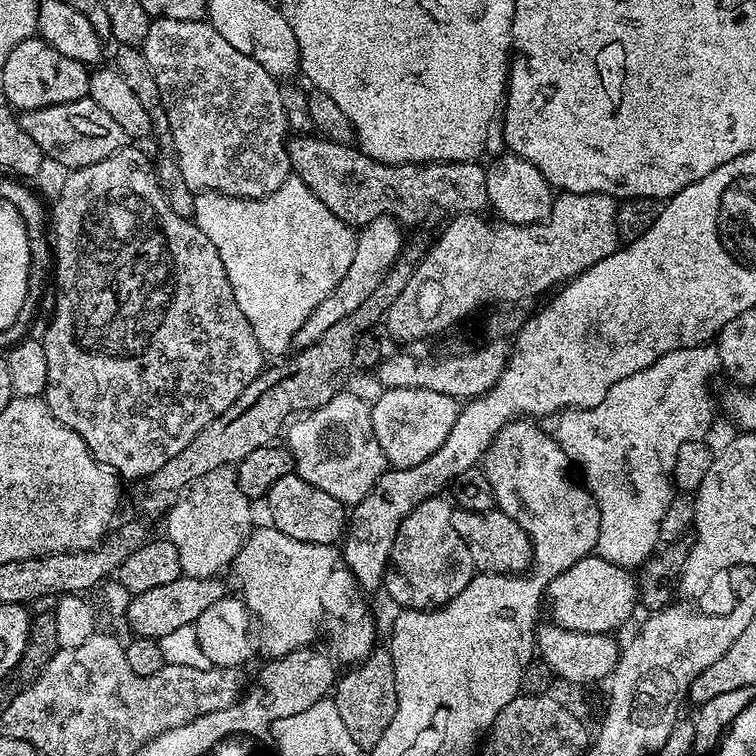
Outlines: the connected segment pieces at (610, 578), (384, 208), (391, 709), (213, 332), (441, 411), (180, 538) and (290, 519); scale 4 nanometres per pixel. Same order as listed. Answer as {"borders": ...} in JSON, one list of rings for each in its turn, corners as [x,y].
{"borders":[[[[589,554],[583,556],[581,560],[575,560],[573,564],[561,567],[561,572],[557,574],[556,577],[551,581],[550,579],[546,584],[546,608],[552,611],[552,616],[550,616],[551,623],[557,624],[560,628],[565,628],[571,632],[603,632],[605,634],[615,633],[615,628],[620,628],[628,619],[632,616],[632,611],[637,611],[638,608],[638,593],[636,590],[636,582],[633,576],[633,573],[627,568],[618,566],[614,562],[606,562],[606,558],[597,556],[595,554]]],[[[296,134],[287,141],[289,152],[289,162],[291,171],[305,184],[311,192],[316,195],[317,201],[326,206],[326,210],[330,210],[336,215],[336,219],[341,220],[343,224],[353,226],[363,226],[371,222],[379,216],[392,216],[395,220],[399,220],[401,225],[420,224],[427,216],[432,216],[435,212],[448,212],[447,214],[463,214],[465,212],[483,213],[489,207],[488,195],[486,194],[486,171],[483,167],[479,168],[479,163],[465,162],[462,160],[454,160],[451,162],[433,162],[430,164],[383,164],[374,158],[370,158],[365,152],[360,151],[359,147],[352,144],[336,144],[333,140],[325,140],[316,134]]],[[[377,647],[366,659],[349,667],[345,672],[348,673],[345,676],[343,673],[334,685],[334,699],[338,706],[338,715],[342,717],[346,730],[350,730],[350,738],[354,738],[354,742],[359,748],[367,750],[378,742],[378,738],[382,738],[382,734],[386,734],[386,726],[390,726],[390,718],[394,718],[394,714],[398,710],[398,690],[394,682],[392,653],[388,651],[387,647]]],[[[122,147],[114,154],[102,158],[102,162],[71,169],[66,178],[66,186],[62,186],[62,194],[58,194],[51,205],[50,236],[54,241],[57,306],[43,340],[46,350],[46,390],[42,399],[54,418],[74,430],[74,434],[78,434],[82,442],[86,442],[93,458],[99,460],[105,468],[112,469],[117,477],[125,481],[143,481],[150,474],[162,470],[162,466],[166,466],[170,458],[182,454],[182,450],[186,450],[186,446],[194,442],[203,428],[210,426],[210,422],[221,416],[240,397],[242,390],[250,386],[250,382],[257,380],[266,367],[266,353],[258,346],[258,338],[254,338],[254,330],[250,322],[246,322],[246,314],[242,314],[234,298],[226,266],[222,266],[222,258],[214,242],[210,242],[210,238],[206,238],[206,234],[202,234],[200,227],[191,219],[170,210],[168,199],[164,197],[164,191],[160,189],[160,182],[156,179],[153,161],[148,161],[148,156],[142,149],[132,147]]],[[[390,388],[379,394],[376,404],[371,405],[372,425],[384,459],[393,469],[413,468],[418,462],[426,462],[446,442],[446,434],[450,434],[461,409],[456,399],[438,394],[438,390]]],[[[235,467],[215,468],[206,475],[199,476],[196,483],[191,485],[166,513],[166,521],[168,520],[166,539],[178,550],[181,573],[190,578],[207,580],[220,574],[223,568],[225,571],[240,552],[248,533],[253,531],[251,507],[253,508],[253,505],[248,496],[242,494],[238,486]]],[[[295,474],[286,478],[278,478],[266,497],[268,512],[272,515],[271,527],[278,529],[290,538],[298,538],[298,542],[311,544],[335,545],[341,539],[346,528],[346,508],[339,504],[326,490],[318,490],[318,486],[310,486]]]]}

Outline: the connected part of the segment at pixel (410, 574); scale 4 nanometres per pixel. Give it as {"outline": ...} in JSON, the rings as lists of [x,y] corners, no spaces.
{"outline":[[[443,495],[431,496],[423,500],[407,518],[400,523],[398,534],[394,538],[392,552],[388,555],[388,570],[384,573],[382,581],[383,591],[388,591],[388,596],[394,603],[405,608],[439,608],[441,604],[449,604],[466,586],[472,577],[477,575],[474,562],[470,558],[470,550],[466,550],[466,542],[454,530],[452,525],[453,505]]]}

